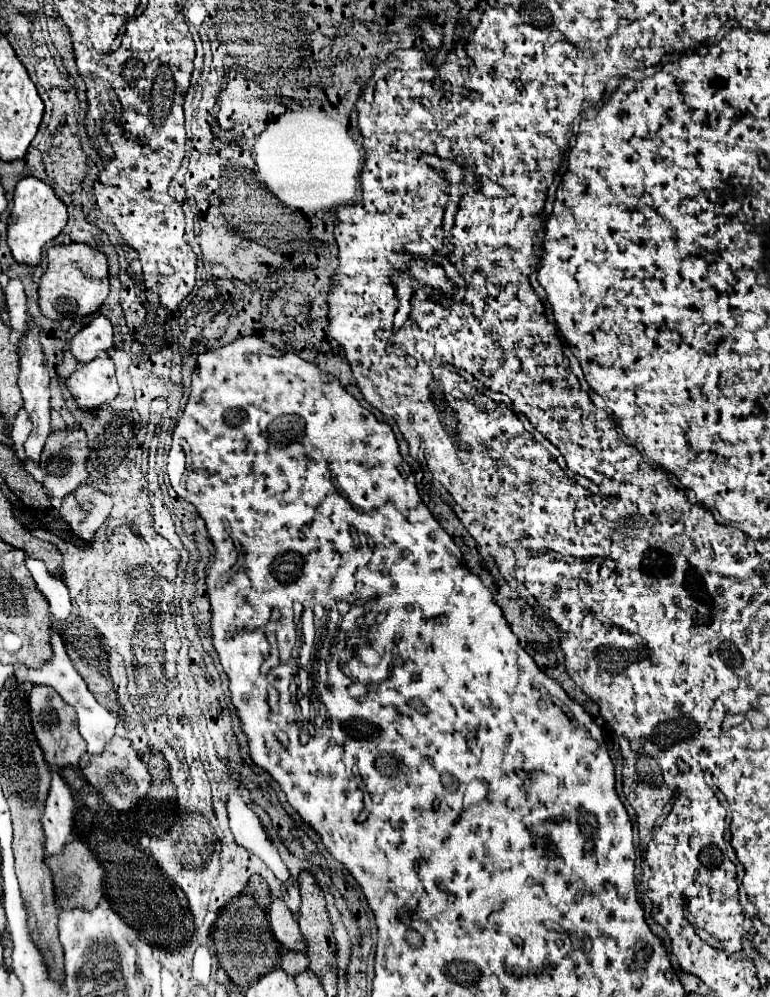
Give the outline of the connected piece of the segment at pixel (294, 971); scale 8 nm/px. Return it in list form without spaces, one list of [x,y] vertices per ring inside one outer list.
[[[286,951],[282,955],[282,965],[280,965],[288,975],[298,975],[302,971],[306,971],[306,955],[304,953],[296,953],[296,951]]]

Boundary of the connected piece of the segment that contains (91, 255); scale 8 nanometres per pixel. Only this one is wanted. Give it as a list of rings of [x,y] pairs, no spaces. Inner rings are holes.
[[[84,243],[52,245],[46,255],[48,269],[42,275],[38,287],[38,307],[42,315],[50,321],[62,321],[96,313],[110,291],[106,257],[98,249]]]

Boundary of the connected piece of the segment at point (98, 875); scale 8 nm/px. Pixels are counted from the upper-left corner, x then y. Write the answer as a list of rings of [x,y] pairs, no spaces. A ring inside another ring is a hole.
[[[72,839],[64,845],[62,853],[58,855],[48,855],[46,857],[46,865],[52,871],[52,881],[54,881],[54,891],[56,891],[56,907],[60,911],[66,909],[94,909],[102,897],[102,879],[104,879],[104,871],[100,867],[100,863],[96,861],[96,857],[90,853],[90,849],[78,841]]]

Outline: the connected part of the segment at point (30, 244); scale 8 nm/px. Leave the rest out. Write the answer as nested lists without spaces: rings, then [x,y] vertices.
[[[34,177],[22,179],[14,189],[14,209],[8,217],[8,247],[16,263],[38,265],[42,247],[60,235],[60,231],[66,227],[66,221],[68,221],[66,205],[56,197],[50,185]]]

